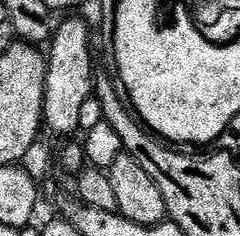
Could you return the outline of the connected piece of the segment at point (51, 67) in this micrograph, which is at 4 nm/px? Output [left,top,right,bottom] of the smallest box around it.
[44,19,98,137]

